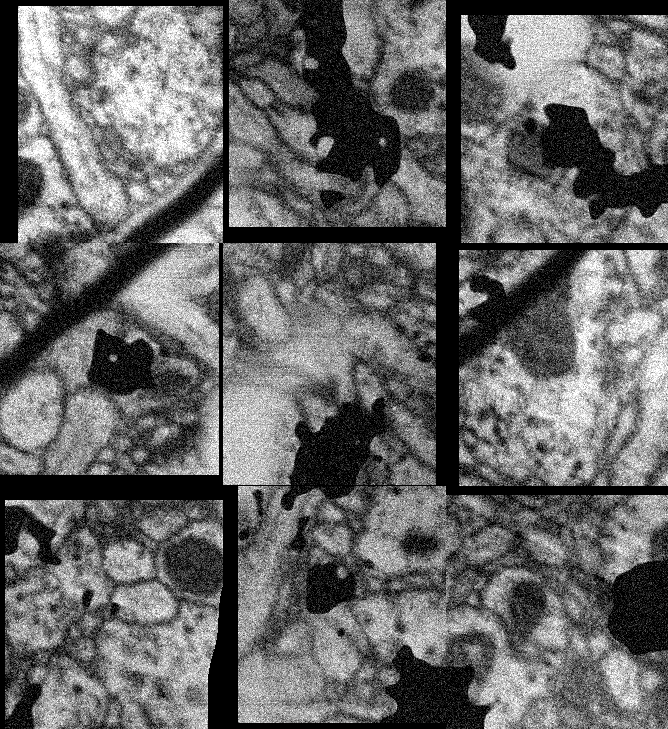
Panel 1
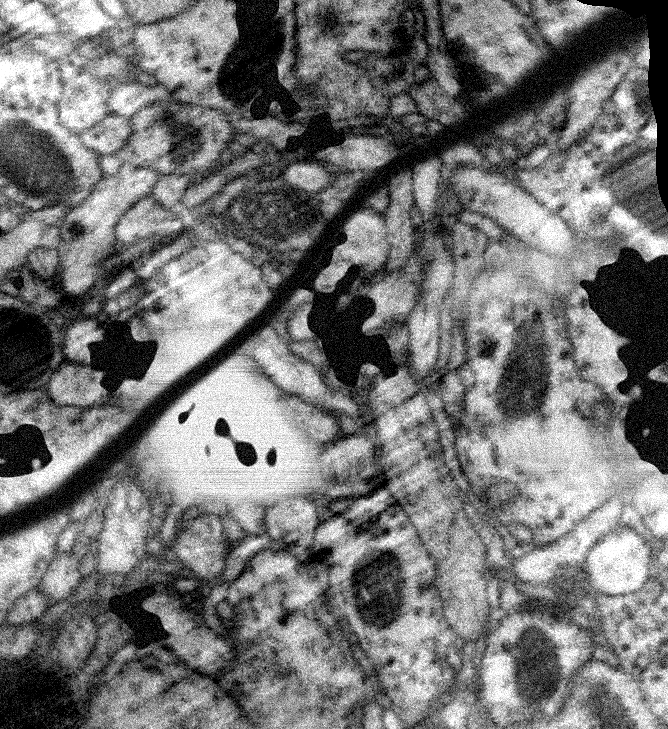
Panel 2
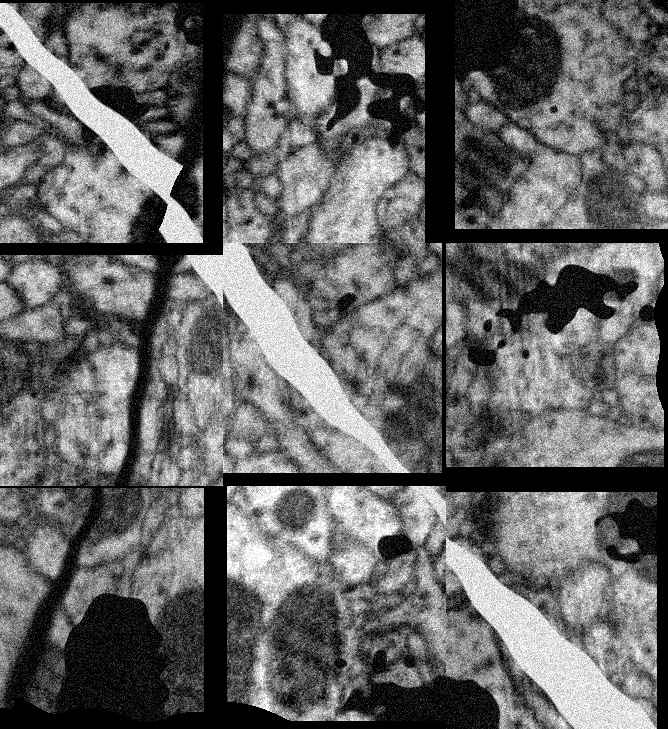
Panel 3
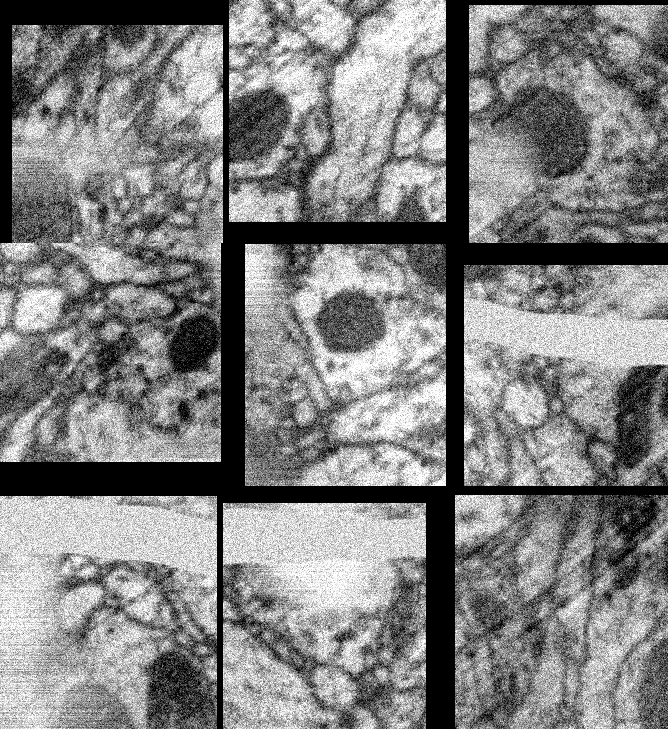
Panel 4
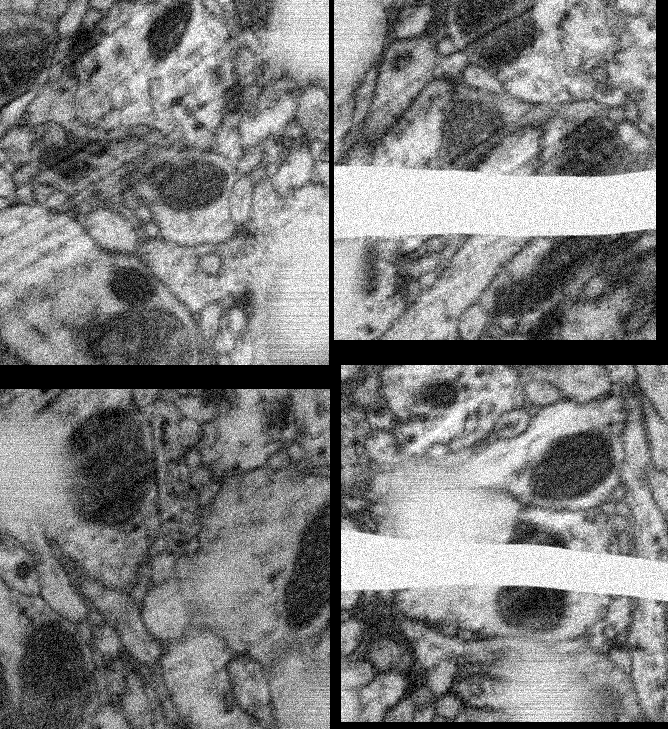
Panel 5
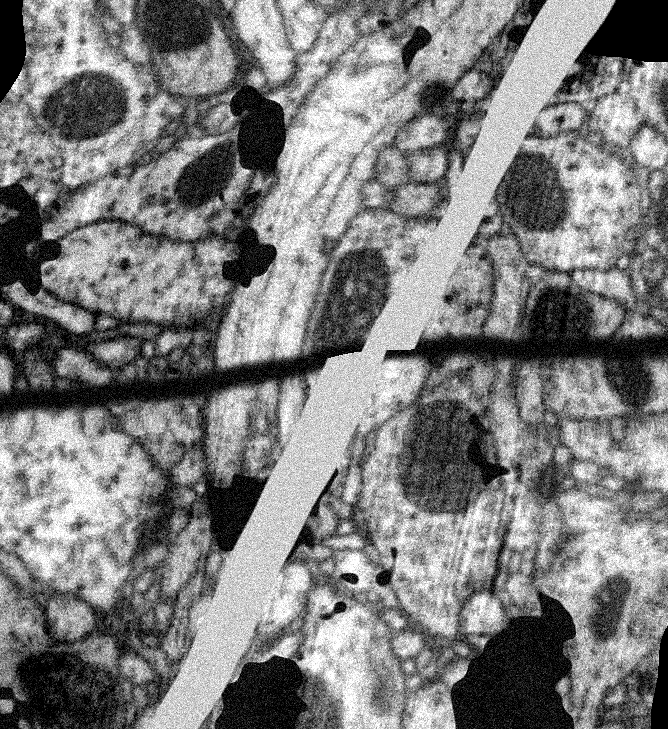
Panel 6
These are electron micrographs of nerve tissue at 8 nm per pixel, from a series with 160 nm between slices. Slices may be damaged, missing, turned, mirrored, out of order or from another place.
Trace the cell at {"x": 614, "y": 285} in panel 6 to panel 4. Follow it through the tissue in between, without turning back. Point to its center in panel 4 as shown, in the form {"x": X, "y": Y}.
{"x": 664, "y": 233}

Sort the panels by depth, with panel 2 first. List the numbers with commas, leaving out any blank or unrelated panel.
2, 1, 3, 5, 4, 6

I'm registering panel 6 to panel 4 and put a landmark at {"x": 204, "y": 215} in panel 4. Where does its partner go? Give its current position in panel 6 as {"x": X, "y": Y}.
{"x": 625, "y": 476}

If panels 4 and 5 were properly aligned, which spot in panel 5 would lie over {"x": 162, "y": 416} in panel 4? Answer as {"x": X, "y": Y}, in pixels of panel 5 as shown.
{"x": 148, "y": 91}

